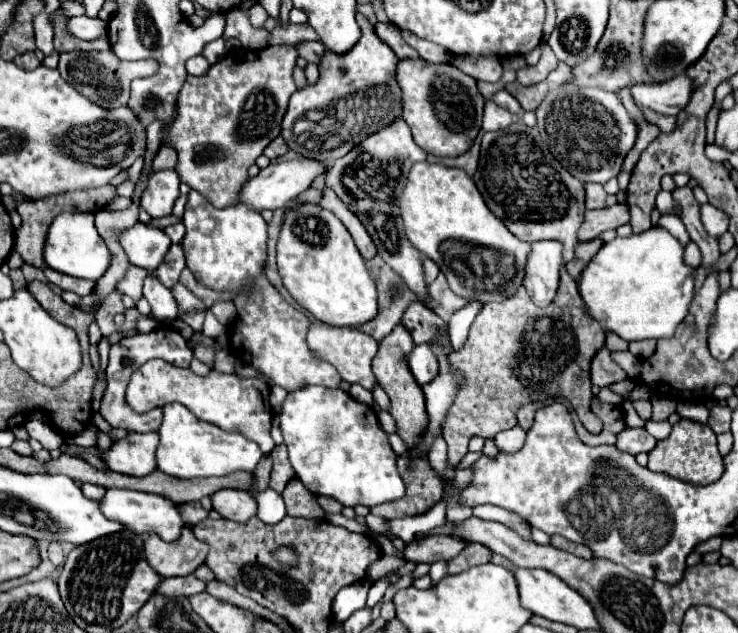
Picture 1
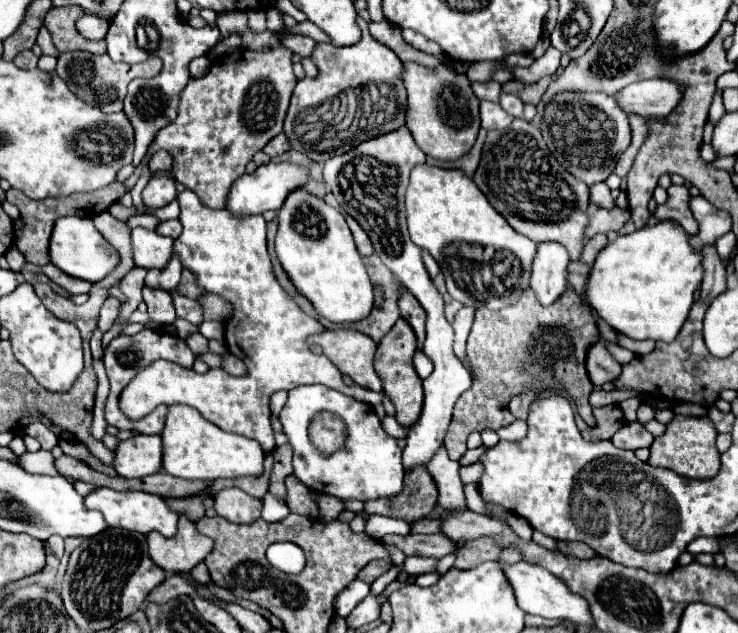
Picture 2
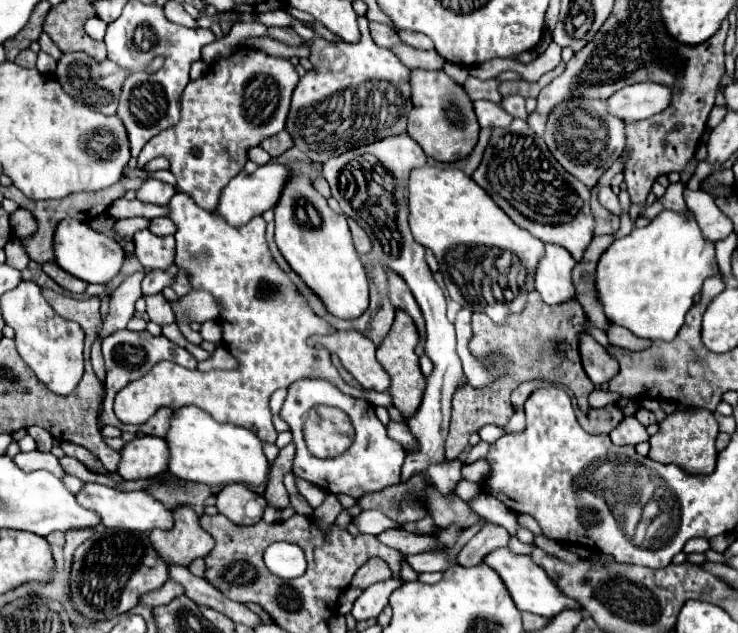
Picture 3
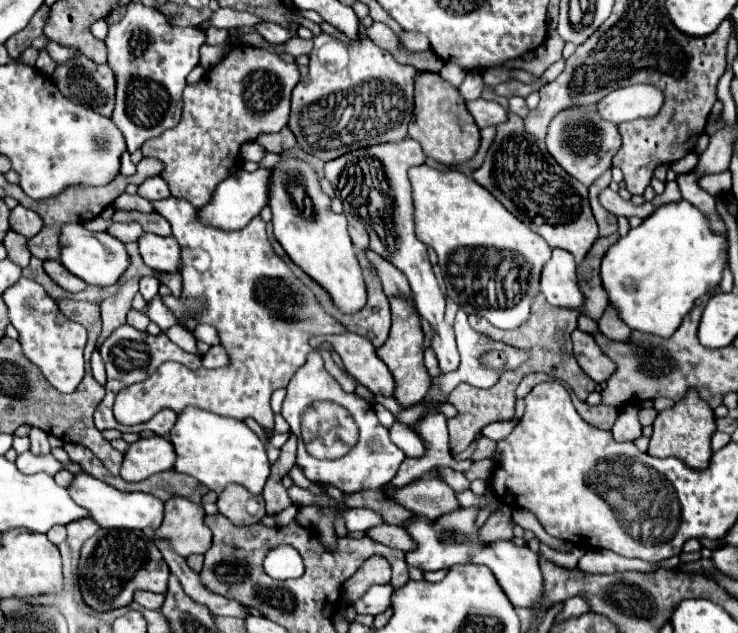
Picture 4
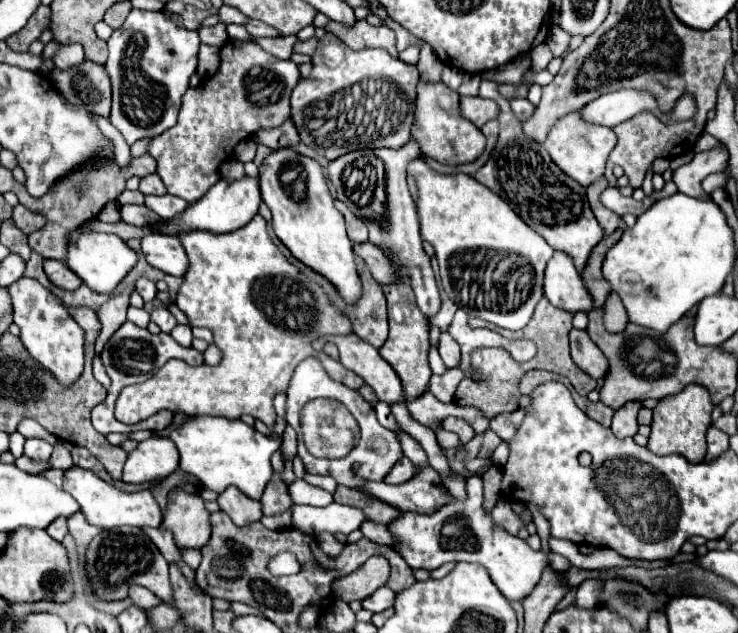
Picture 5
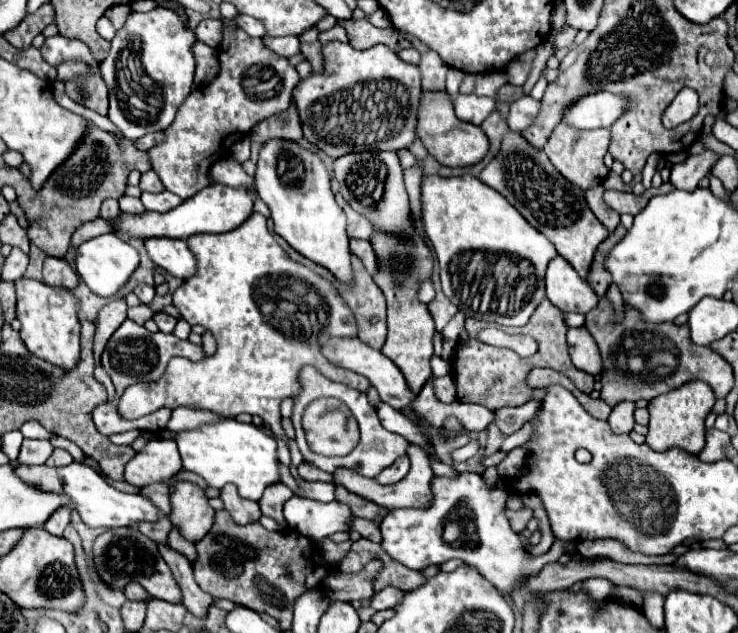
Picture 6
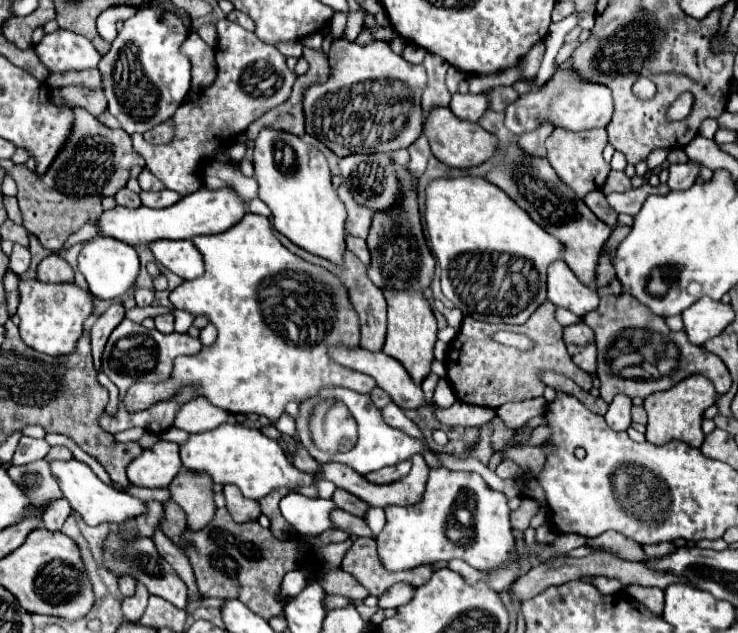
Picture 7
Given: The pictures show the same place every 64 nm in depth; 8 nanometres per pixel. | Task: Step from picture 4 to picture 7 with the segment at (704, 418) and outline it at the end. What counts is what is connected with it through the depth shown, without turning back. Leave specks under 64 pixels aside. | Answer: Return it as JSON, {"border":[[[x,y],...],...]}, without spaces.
{"border":[[[700,374],[684,378],[680,384],[674,384],[670,390],[654,392],[652,396],[644,398],[644,410],[648,414],[646,440],[652,444],[664,444],[666,440],[682,440],[698,448],[704,440],[704,434],[700,430],[702,412],[708,406],[712,406],[714,400],[716,400],[716,390],[712,388],[712,382]]]}

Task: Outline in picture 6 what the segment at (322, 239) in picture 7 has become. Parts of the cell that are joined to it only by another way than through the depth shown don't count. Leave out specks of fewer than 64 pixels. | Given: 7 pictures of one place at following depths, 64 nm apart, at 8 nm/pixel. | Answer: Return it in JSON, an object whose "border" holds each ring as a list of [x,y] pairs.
{"border":[[[268,140],[256,162],[256,192],[272,212],[274,232],[294,250],[326,266],[342,282],[352,280],[346,216],[330,190],[330,174],[320,156],[292,140]]]}

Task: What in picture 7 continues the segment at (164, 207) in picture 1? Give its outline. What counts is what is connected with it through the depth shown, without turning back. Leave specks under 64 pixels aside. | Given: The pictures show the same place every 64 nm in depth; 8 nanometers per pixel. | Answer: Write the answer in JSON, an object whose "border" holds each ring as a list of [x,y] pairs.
{"border":[[[146,168],[140,172],[138,182],[140,182],[142,190],[164,190],[164,184],[150,170],[146,170]]]}

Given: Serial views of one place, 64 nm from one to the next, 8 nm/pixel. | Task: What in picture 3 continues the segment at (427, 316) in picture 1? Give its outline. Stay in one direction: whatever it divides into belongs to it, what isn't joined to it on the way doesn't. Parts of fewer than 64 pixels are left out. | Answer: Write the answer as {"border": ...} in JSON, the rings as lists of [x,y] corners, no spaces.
{"border":[[[390,268],[386,272],[388,272],[388,296],[390,296],[390,300],[396,308],[406,310],[414,318],[414,322],[418,326],[418,332],[420,332],[420,344],[418,344],[416,352],[422,354],[424,352],[424,342],[426,342],[425,320],[422,318],[422,312],[420,312],[420,308],[418,308],[418,304],[412,296],[408,284],[404,284],[404,280],[400,280],[400,276],[396,276],[396,272],[390,272]]]}

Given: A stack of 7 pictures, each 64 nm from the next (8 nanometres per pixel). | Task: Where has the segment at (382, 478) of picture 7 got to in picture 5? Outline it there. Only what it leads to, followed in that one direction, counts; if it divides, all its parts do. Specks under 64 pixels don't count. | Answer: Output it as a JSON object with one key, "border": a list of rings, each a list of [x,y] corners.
{"border":[[[400,458],[400,460],[394,464],[394,468],[388,472],[388,476],[384,478],[384,482],[386,482],[386,484],[402,484],[402,482],[410,480],[410,478],[414,476],[414,472],[416,472],[414,464],[412,464],[408,458]]]}

